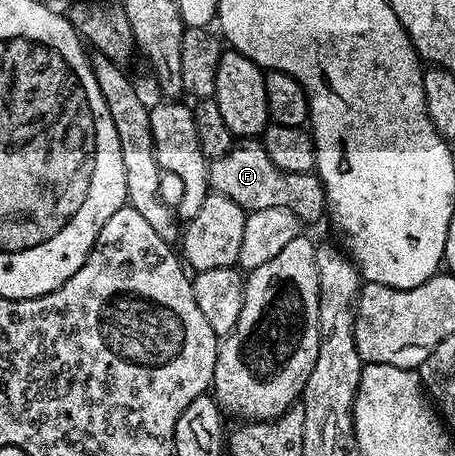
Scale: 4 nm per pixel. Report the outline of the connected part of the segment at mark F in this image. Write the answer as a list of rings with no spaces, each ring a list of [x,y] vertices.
[[[240,142],[232,147],[222,158],[211,161],[208,166],[208,186],[217,196],[230,198],[245,213],[257,212],[258,210],[270,210],[271,208],[288,208],[302,222],[316,220],[323,217],[326,212],[324,187],[320,185],[320,177],[312,172],[284,172],[270,158],[260,142]]]

